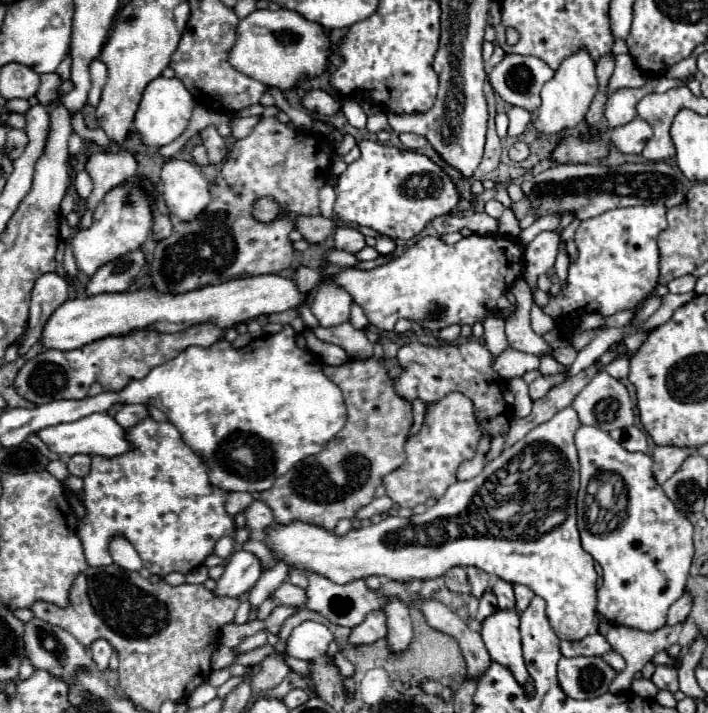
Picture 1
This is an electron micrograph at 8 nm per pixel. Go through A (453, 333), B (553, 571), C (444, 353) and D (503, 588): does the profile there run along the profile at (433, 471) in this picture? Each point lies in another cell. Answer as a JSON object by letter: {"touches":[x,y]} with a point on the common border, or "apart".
{"A":"apart","B":{"touches":[446,490]},"C":{"touches":[470,401]},"D":"apart"}

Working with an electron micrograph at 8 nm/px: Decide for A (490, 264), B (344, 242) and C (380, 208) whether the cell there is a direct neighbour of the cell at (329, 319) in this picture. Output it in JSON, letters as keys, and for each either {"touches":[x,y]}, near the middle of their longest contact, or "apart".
{"A":{"touches":[342,287]},"B":"apart","C":"apart"}

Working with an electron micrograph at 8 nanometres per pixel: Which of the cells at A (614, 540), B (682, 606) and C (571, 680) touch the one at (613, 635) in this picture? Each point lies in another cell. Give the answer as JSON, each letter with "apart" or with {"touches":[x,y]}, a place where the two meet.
{"A":{"touches":[638,629]},"B":{"touches":[675,623]},"C":{"touches":[611,681]}}

